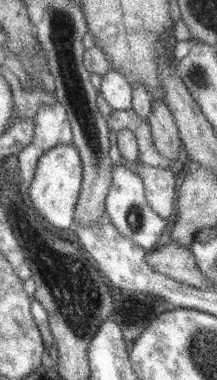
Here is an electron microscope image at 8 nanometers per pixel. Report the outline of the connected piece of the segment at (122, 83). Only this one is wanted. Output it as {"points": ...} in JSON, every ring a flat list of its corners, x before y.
{"points":[[110,70,101,78,100,90,113,110,130,110,133,103,133,88,123,73]]}

